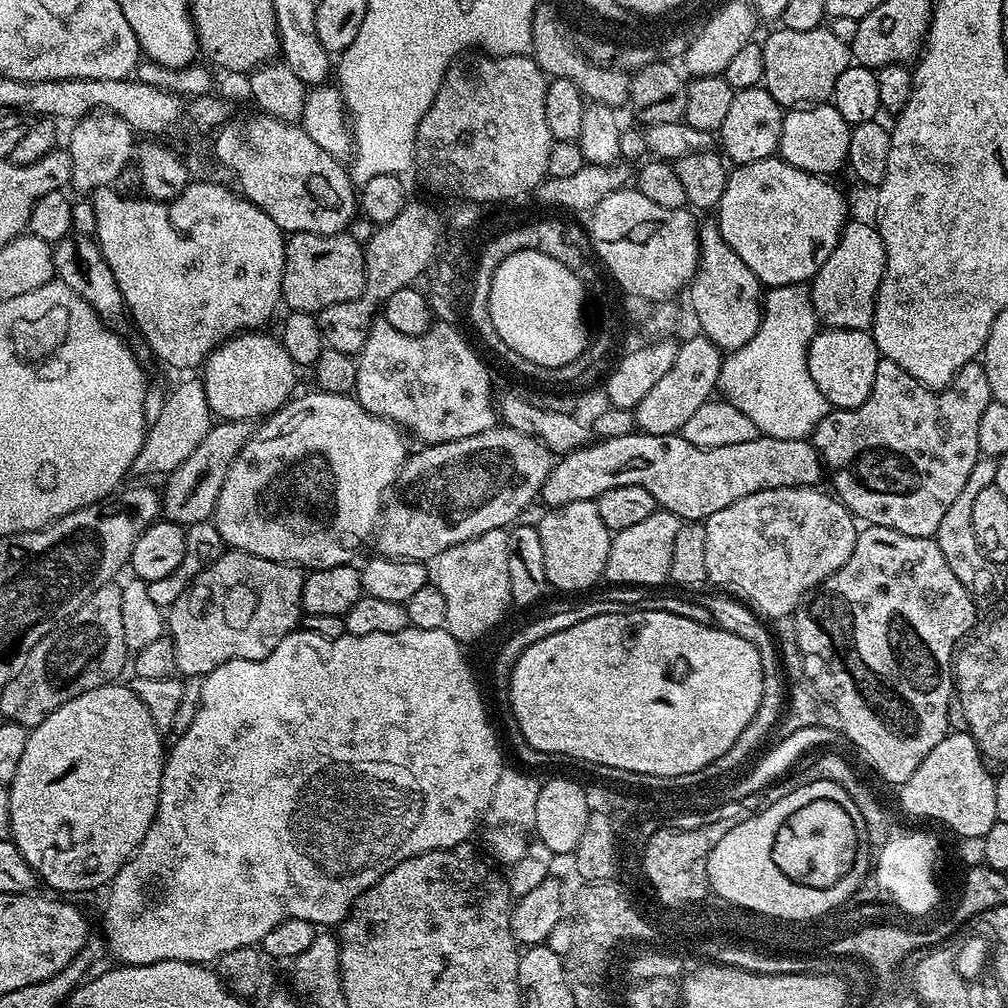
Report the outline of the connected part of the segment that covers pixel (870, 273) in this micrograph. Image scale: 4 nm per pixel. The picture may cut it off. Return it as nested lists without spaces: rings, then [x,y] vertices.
[[[849,219],[838,246],[810,281],[812,306],[824,328],[871,329],[878,286],[884,277],[886,250],[875,223]]]

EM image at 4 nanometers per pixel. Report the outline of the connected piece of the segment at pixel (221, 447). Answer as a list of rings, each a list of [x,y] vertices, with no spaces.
[[[220,420],[213,423],[212,429],[202,438],[198,450],[182,462],[173,472],[167,473],[162,488],[163,519],[181,526],[197,524],[203,520],[212,520],[216,511],[218,494],[222,494],[222,482],[226,482],[226,474],[238,458],[242,446],[252,437],[254,424],[251,420]]]

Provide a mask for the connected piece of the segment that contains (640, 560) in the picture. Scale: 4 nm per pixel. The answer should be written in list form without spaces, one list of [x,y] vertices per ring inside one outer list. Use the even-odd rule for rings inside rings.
[[[658,510],[643,522],[615,533],[610,542],[603,579],[612,584],[660,584],[668,580],[670,558],[674,555],[674,537],[682,521],[674,514]]]

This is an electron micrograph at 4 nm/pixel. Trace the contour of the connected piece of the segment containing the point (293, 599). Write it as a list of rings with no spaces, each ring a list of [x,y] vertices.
[[[225,550],[167,609],[166,632],[174,642],[177,673],[184,678],[203,678],[231,660],[269,656],[301,623],[304,578],[295,564]]]

